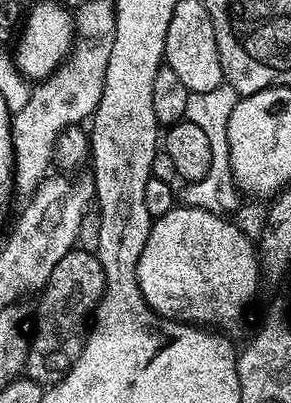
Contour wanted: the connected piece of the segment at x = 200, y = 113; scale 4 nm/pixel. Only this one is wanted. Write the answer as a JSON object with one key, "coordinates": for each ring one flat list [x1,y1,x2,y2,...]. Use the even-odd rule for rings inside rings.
{"coordinates":[[223,83,212,89,211,92,196,93,189,92,188,101,186,101,185,120,199,126,207,136,211,146,212,163,208,173,202,180,194,183,185,184,182,191,179,190,179,202,185,207,202,208,207,214,230,215,240,205,240,192,236,187,233,175,231,173,231,155,228,149,228,119,232,115,232,109,238,103,240,96,235,90]]}

